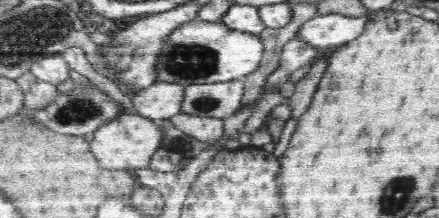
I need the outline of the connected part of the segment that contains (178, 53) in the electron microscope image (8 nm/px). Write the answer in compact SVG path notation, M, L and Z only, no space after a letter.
M201 19L179 25L161 49L157 61L159 82L177 83L185 87L193 84L226 83L253 73L263 59L263 42L258 35L233 30L221 23Z

